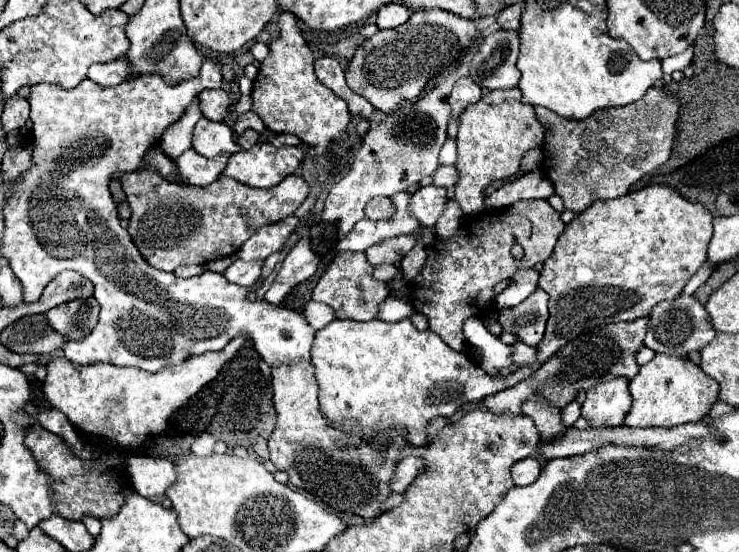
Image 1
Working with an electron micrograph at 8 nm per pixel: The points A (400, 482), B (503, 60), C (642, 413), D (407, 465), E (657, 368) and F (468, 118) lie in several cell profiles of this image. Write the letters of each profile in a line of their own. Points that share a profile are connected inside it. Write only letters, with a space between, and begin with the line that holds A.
A D
B
C E
F

